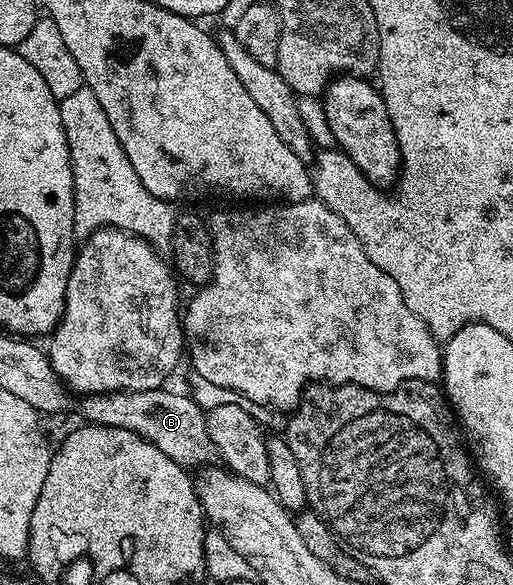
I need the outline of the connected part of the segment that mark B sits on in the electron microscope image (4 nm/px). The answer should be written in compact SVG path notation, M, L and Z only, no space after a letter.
M168 389L149 392L115 391L88 394L82 401L83 415L88 424L96 427L129 429L148 439L184 469L202 468L216 462L215 446L207 432L204 408L196 405L190 394L174 395Z

